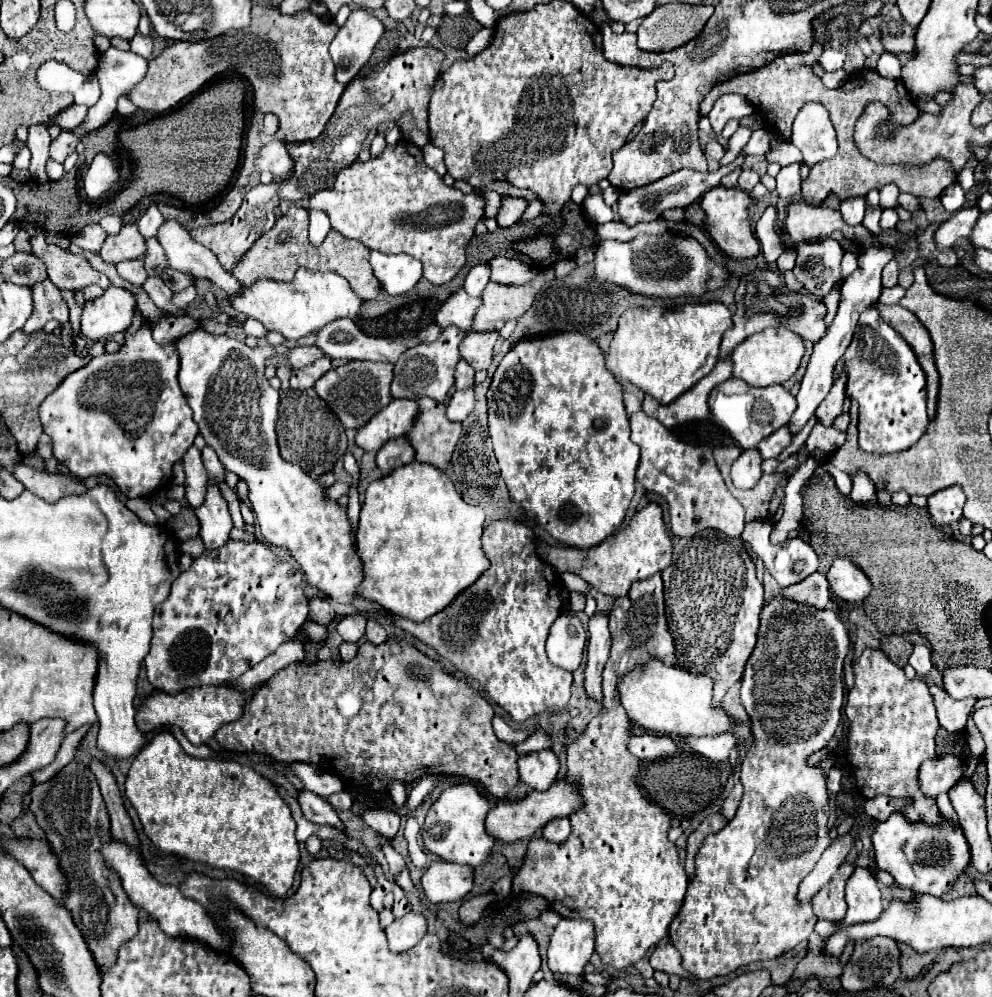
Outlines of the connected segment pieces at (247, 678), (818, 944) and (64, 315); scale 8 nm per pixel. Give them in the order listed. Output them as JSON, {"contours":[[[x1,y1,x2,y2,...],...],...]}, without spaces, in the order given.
{"contours":[[[298,632,298,638,294,640,288,640,284,642,276,652,272,652,272,656,266,656,260,664,256,664,252,670,248,670,244,676,240,676,240,680,234,680,234,682,228,682,236,688,250,688,250,684,260,684,264,680,268,680,274,672,282,670,284,666,292,664,292,662,298,662,306,656,304,652,304,632]],[[816,932,810,936,808,952,798,962,794,980,806,980,810,976,816,976,816,978,838,978,840,976,840,972,842,972,840,958,824,956,824,952,822,952,822,948,826,946,826,940,828,938,822,938]],[[50,278,32,286,34,292,34,310,24,324,24,332,42,330,44,324,52,318,60,320,61,326,69,322,69,309,60,294,60,290,50,282]]]}

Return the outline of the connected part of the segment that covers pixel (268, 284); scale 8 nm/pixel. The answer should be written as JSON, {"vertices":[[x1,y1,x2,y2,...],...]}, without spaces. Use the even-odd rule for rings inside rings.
{"vertices":[[300,268,298,276,290,284,258,276,254,284,242,286,240,292,228,294,228,304,240,314,256,318,268,330,280,332,288,340,298,340,336,318,356,318,362,300,350,290,350,284,342,276,334,272,308,272]]}

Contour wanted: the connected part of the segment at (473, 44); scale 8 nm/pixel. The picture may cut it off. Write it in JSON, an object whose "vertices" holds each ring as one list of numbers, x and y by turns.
{"vertices":[[482,28,482,30,468,42,466,54,468,54,468,56,474,56,474,54,482,52,482,50,490,44,490,40,492,40,492,30,490,30,490,28]]}

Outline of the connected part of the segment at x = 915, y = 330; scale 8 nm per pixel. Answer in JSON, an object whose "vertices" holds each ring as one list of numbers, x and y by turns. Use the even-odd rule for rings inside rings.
{"vertices":[[876,304,880,316,896,330,900,336,912,346,924,374,926,374,926,406,928,406,928,416,934,416,936,412,936,396,938,396,938,372,934,366,934,352,932,352,932,340,928,330,916,320,916,316,906,310,896,306,882,306]]}

